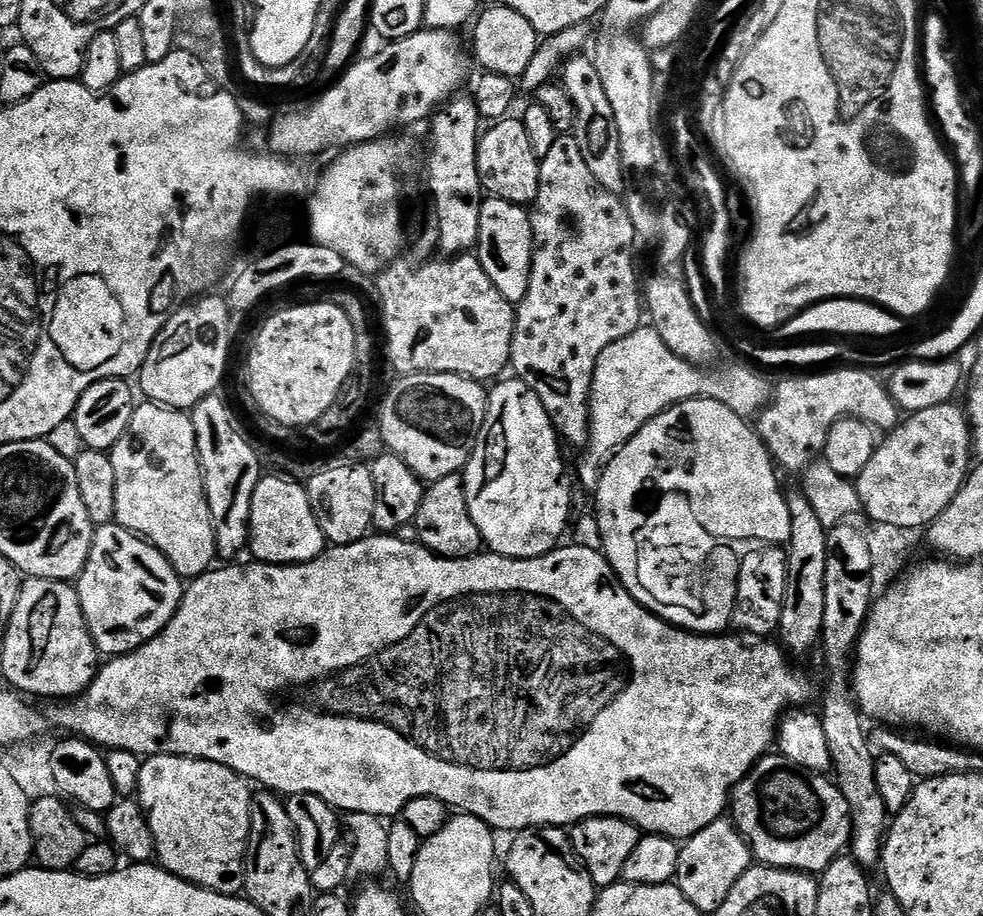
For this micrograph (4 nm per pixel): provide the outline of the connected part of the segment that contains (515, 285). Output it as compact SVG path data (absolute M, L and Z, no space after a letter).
M485 199L482 222L478 222L478 242L474 255L482 270L486 270L486 278L490 278L494 286L498 286L498 294L502 294L502 298L509 300L513 306L519 304L528 289L533 251L532 218L529 209L514 202Z

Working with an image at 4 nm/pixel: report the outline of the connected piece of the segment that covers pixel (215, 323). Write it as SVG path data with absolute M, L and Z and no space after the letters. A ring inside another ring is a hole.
M205 294L199 298L193 299L182 308L177 308L166 323L164 329L158 334L158 338L150 346L150 354L146 354L146 362L138 373L140 379L140 388L144 391L143 399L153 404L163 404L165 408L178 408L181 410L191 410L196 407L198 402L202 402L202 398L213 395L217 391L216 388L224 380L224 371L228 368L228 316L230 317L230 309L227 299L216 297L216 294Z

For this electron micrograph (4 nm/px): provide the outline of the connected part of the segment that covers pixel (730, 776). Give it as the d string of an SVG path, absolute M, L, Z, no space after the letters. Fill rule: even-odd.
M369 534L363 540L353 544L337 544L329 547L318 558L305 564L262 564L259 562L240 564L241 562L232 562L227 566L213 567L195 577L185 587L184 597L180 600L174 618L170 618L170 622L153 640L146 642L142 647L136 648L132 652L127 652L125 656L111 657L97 672L92 685L81 696L75 697L71 702L61 703L57 707L60 709L52 716L53 726L61 728L64 734L71 734L73 737L87 740L88 743L95 744L101 750L129 752L141 758L189 756L195 760L218 762L249 781L255 782L257 780L261 789L273 794L283 794L285 797L294 794L314 794L344 814L361 812L362 814L374 814L381 818L399 817L405 806L414 798L433 796L447 804L449 809L459 810L469 816L477 816L497 833L515 834L524 832L528 828L549 830L548 828L560 828L563 824L565 826L579 824L580 821L588 820L591 816L616 816L620 820L627 820L629 824L633 824L641 833L667 836L669 840L683 842L696 834L698 830L710 826L725 815L730 804L732 789L735 788L736 783L757 761L769 755L771 748L768 747L771 744L773 747L774 737L778 732L778 721L781 719L782 713L789 706L803 705L800 703L808 696L807 678L802 673L795 672L788 665L787 658L789 659L789 657L779 643L748 642L752 644L743 644L742 641L735 640L735 638L740 639L735 635L732 637L728 636L729 634L697 634L685 632L683 628L675 628L673 624L667 624L659 616L646 611L626 591L624 585L616 579L616 572L610 566L610 562L603 551L596 549L595 552L592 548L583 548L580 544L572 544L569 548L557 546L544 556L535 556L529 560L515 560L509 556L497 556L495 554L487 554L488 556L477 554L451 560L445 556L434 555L429 548L425 548L419 542L413 542L411 539L409 539L410 541L399 540L400 538L396 534Z

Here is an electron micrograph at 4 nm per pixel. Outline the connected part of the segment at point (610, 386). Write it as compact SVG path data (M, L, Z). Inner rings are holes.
M641 326L638 330L634 330L634 334L606 346L606 350L602 350L598 358L592 375L592 394L588 401L588 443L583 453L585 456L581 458L580 465L576 468L576 476L580 479L581 486L588 490L595 489L600 481L600 474L604 471L604 465L612 453L618 451L626 442L630 442L630 438L634 438L634 434L638 434L638 430L642 430L646 422L650 422L675 404L703 397L705 400L717 400L744 419L749 419L755 417L771 400L774 391L771 383L768 384L766 379L748 367L714 369L691 364L690 361L676 356L674 350L670 350L670 346L662 342L660 335L651 326Z

